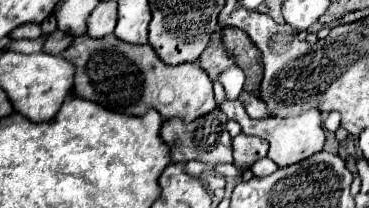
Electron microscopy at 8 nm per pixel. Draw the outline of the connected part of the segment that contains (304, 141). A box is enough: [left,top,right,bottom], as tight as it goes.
[219,96,325,166]

